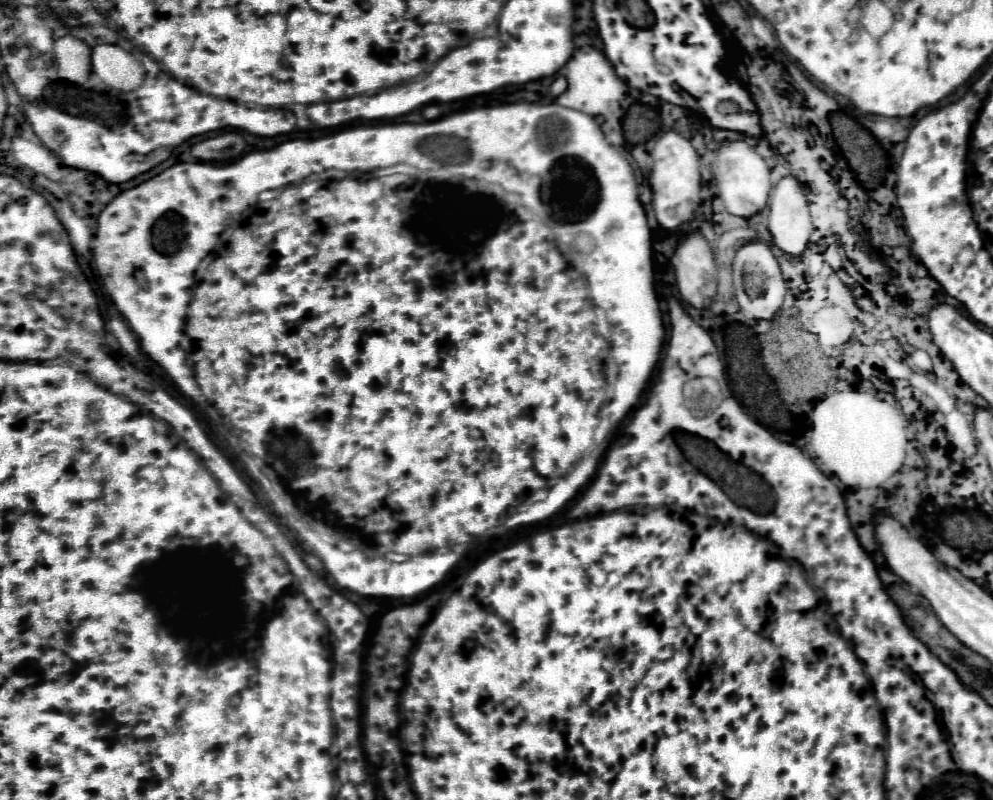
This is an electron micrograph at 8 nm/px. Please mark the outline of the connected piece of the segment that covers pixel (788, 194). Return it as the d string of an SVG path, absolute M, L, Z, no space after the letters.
M793 175L783 177L771 191L769 195L769 231L773 235L773 245L781 249L787 257L795 259L801 257L803 249L809 243L809 235L813 231L811 227L811 217L809 217L809 207L807 199L799 187L799 181Z

